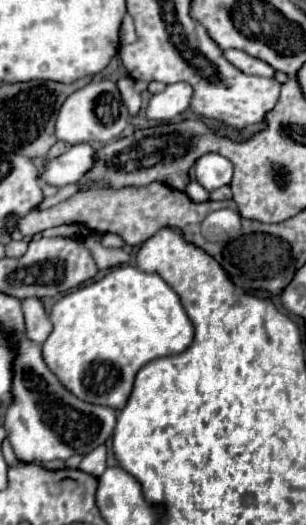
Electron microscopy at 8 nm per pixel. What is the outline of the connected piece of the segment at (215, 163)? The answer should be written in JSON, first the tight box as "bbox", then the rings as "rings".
{"bbox":[195,153,233,191],"rings":[[[207,153],[197,159],[195,177],[207,191],[213,191],[231,183],[233,165],[227,157],[219,153]]]}

